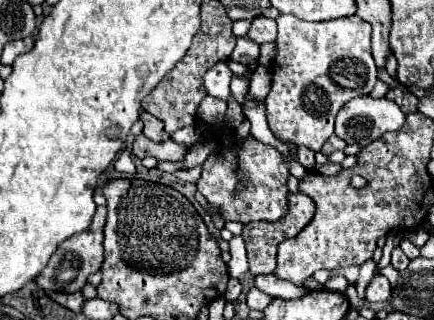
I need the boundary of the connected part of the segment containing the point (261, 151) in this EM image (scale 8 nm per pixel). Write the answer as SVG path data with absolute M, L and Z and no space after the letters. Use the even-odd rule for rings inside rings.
M229 134L219 140L219 150L211 154L203 164L201 178L197 180L197 190L209 200L211 206L221 210L225 222L237 220L247 224L253 220L277 220L285 216L289 194L287 178L287 162L273 146L261 144L253 136L247 136L243 142L233 142L233 136ZM241 178L247 180L247 188L241 196L235 196L233 190Z

